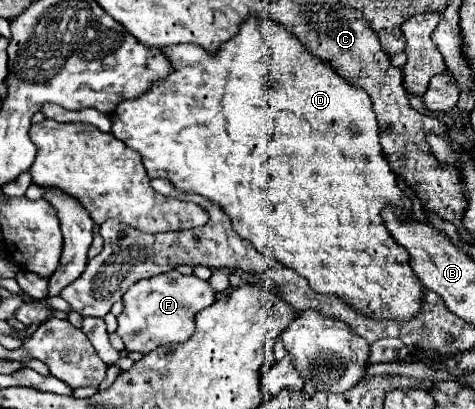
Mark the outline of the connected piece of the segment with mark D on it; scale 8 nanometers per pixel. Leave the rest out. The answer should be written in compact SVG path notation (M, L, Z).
M262 17L246 19L240 25L238 35L228 39L214 53L202 49L200 45L172 45L172 47L164 47L162 51L164 51L164 57L168 59L174 73L156 81L144 95L136 97L136 99L122 101L116 107L116 111L110 115L112 133L120 141L124 141L130 149L134 149L142 155L142 163L144 163L148 177L150 179L158 179L158 177L168 179L168 181L172 181L172 185L178 191L198 193L198 195L218 203L222 207L222 211L232 219L234 231L242 239L254 243L254 247L260 253L276 259L284 267L290 267L298 275L308 279L314 291L334 293L340 299L344 299L346 303L350 303L354 309L358 309L366 315L372 315L372 317L410 319L412 315L416 315L420 311L424 287L416 279L414 271L410 269L408 251L392 239L388 229L382 225L382 217L380 217L380 211L388 203L410 209L412 201L398 189L396 175L388 167L388 161L382 153L380 129L378 129L378 121L376 121L368 93L364 93L364 89L360 89L358 85L352 85L346 77L338 77L338 73L332 69L332 65L328 65L328 61L324 63L316 55L308 53L308 49L304 49L304 45L300 45L300 41L296 41L292 37L292 33L288 33L282 25L262 19Z

